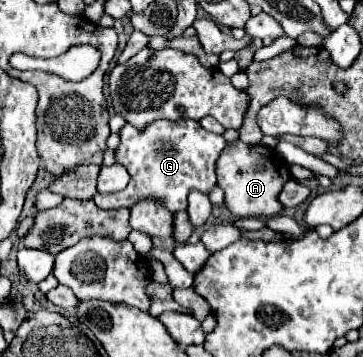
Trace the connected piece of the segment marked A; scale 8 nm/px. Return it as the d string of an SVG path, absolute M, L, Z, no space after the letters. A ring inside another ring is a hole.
M241 140L227 142L221 156L215 162L217 186L225 192L225 206L239 218L271 218L281 214L283 204L279 202L279 192L283 184L291 178L287 162L273 150L261 144L243 144Z

